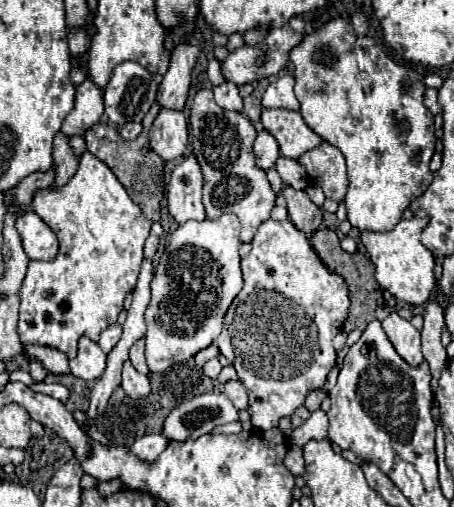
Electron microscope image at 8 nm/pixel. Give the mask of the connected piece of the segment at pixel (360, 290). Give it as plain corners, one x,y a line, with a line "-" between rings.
322,228
322,230
312,232
312,234
310,234
310,244
312,244
312,248
318,252
318,256
324,260
324,264
326,264
330,270
334,270
334,272
338,272
340,276
344,276
344,280
346,280
346,284
348,284
348,288
350,288
350,300
352,300
352,304
350,304
350,314
348,314
348,318
346,318
344,330
346,330
346,332
352,332
354,328
364,330
364,328
368,326
368,322
372,322
372,320
376,318
374,312
376,312
376,308
378,308
378,302
380,302
380,304
384,302
384,298
382,298
382,288
380,288
380,284
378,284
376,278
374,278
374,266
372,266
370,258
364,256
362,252
354,252
354,254
344,252
344,250
340,248
340,240
338,240
336,232
330,230
330,228

